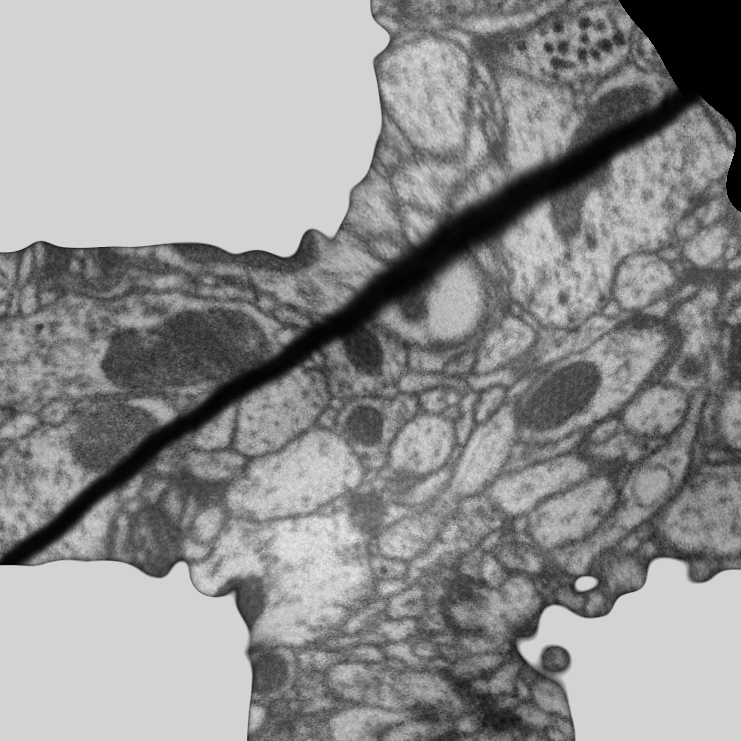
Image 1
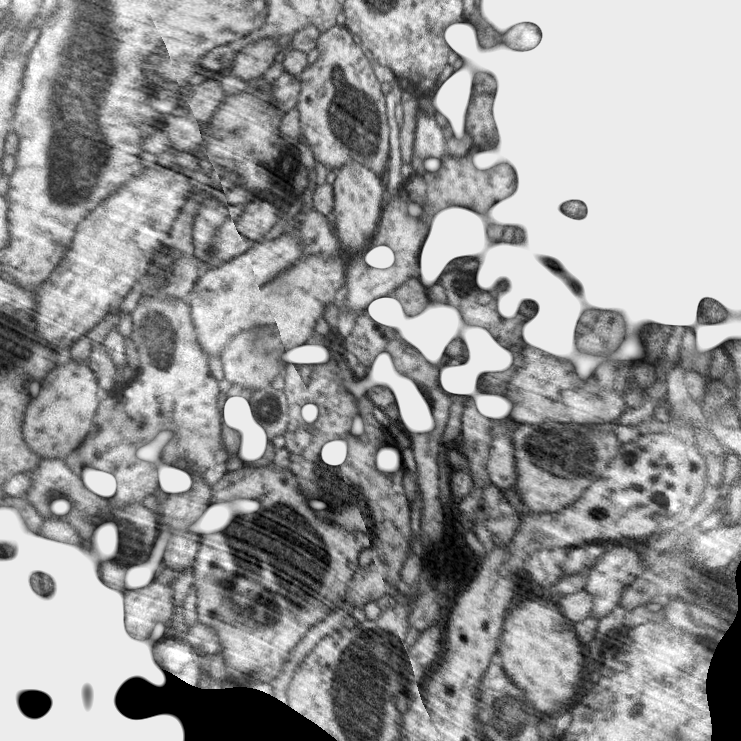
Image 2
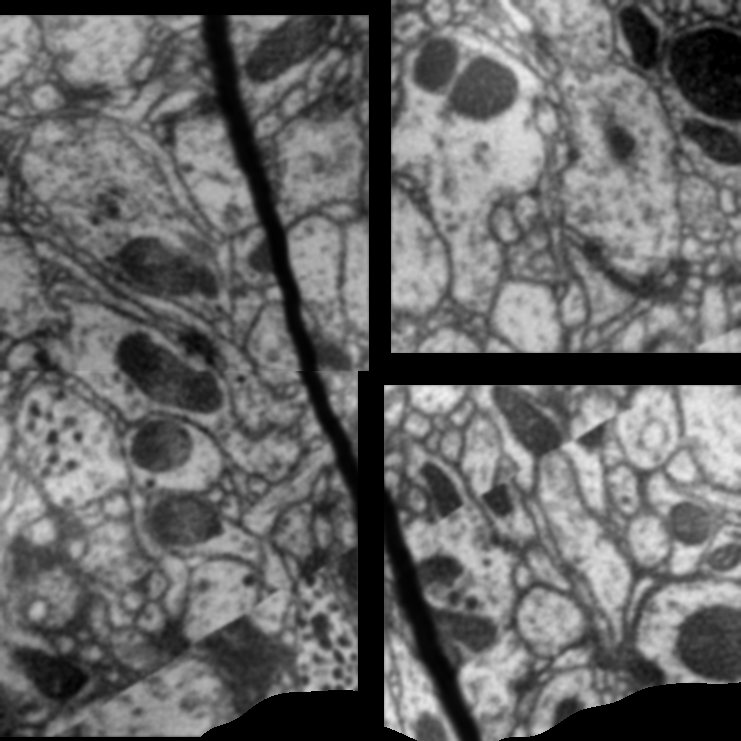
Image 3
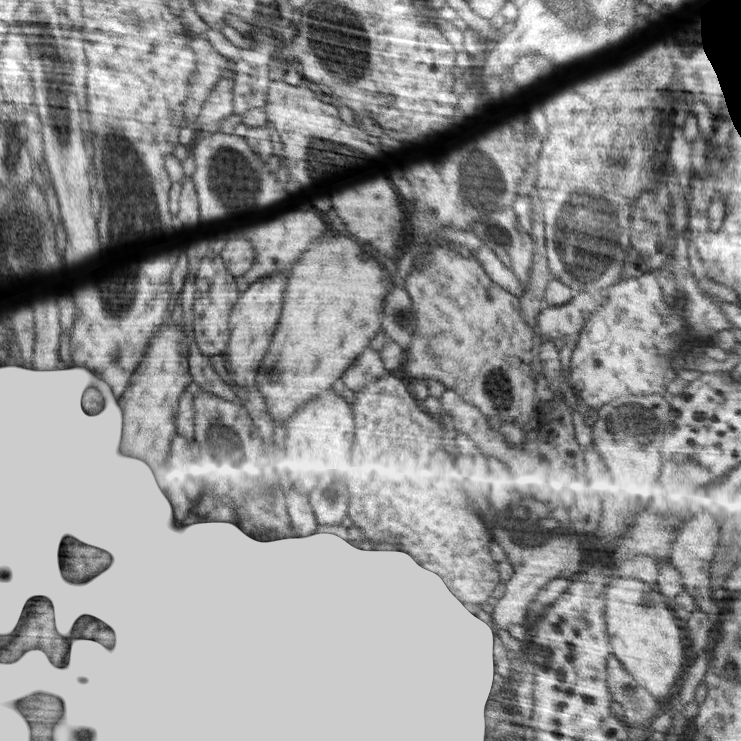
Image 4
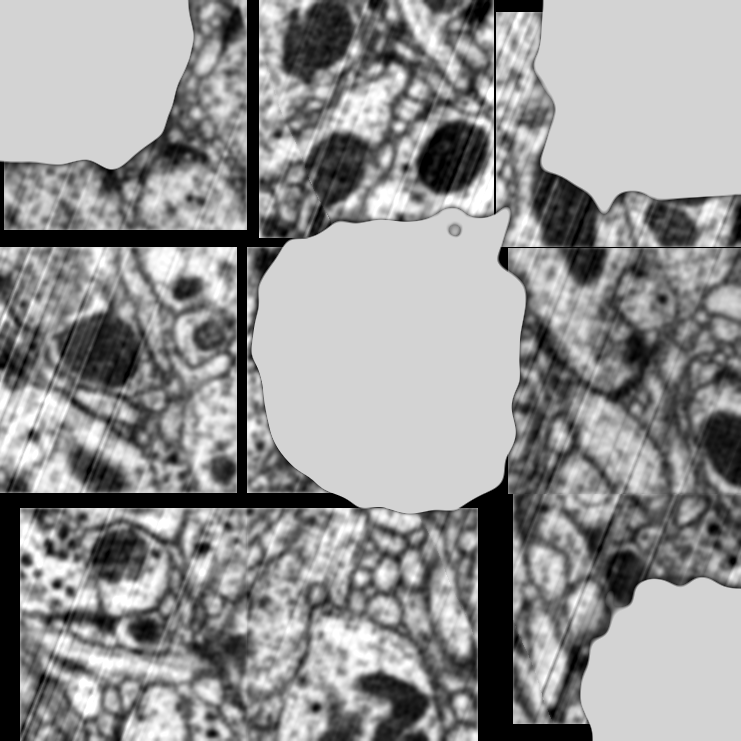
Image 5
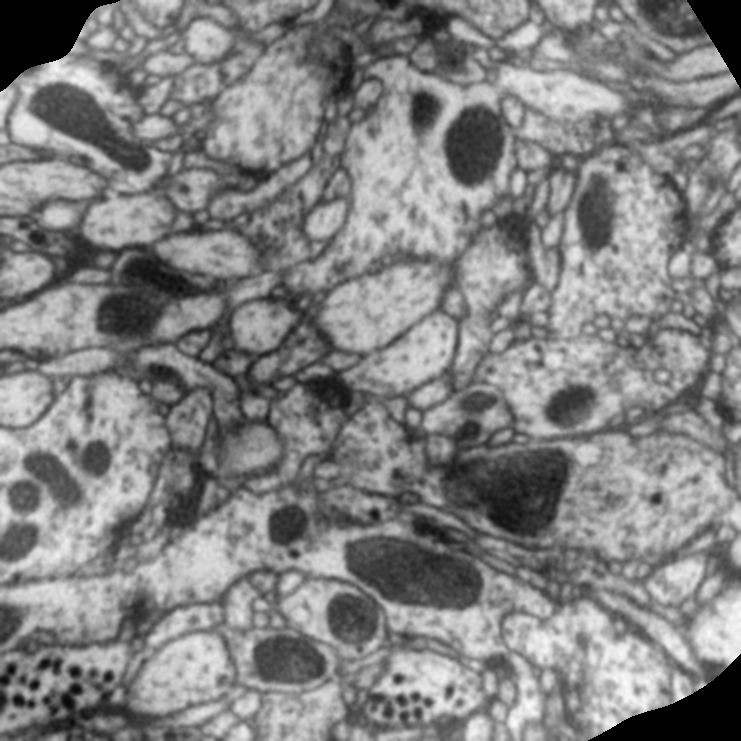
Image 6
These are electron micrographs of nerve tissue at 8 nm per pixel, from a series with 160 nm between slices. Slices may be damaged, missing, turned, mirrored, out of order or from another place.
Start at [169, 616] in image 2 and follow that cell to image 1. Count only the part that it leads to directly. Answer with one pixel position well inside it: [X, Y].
[643, 281]

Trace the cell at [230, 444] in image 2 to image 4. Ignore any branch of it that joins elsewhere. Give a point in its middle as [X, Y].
[302, 521]

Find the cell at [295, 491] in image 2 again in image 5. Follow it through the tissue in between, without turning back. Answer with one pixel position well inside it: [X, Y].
[361, 733]

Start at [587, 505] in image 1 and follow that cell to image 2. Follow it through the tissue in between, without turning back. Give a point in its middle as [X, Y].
[60, 412]

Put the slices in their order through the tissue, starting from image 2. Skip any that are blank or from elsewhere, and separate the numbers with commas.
2, 4, 5, 3, 6, 1

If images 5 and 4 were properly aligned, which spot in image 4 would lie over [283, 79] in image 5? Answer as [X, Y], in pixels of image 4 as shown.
[376, 91]

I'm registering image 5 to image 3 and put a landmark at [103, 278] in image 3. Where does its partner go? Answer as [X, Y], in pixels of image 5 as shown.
[45, 363]

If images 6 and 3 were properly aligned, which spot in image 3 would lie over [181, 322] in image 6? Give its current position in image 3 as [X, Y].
[479, 435]

